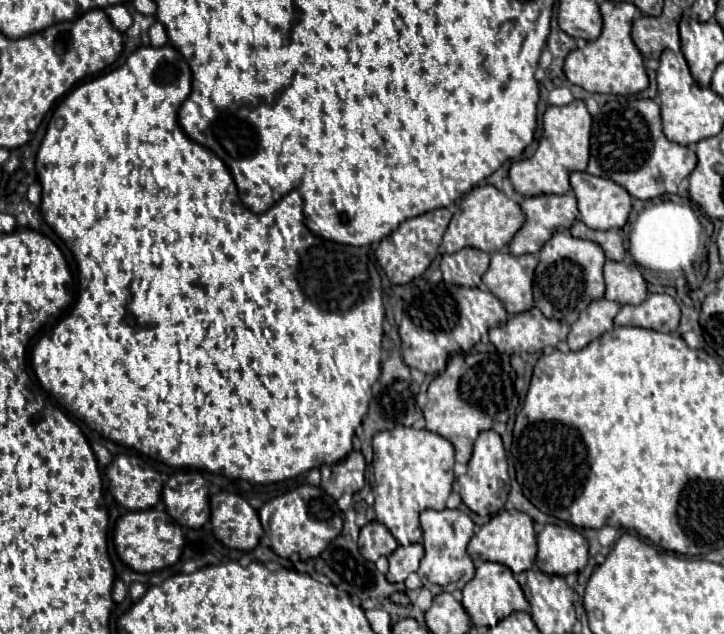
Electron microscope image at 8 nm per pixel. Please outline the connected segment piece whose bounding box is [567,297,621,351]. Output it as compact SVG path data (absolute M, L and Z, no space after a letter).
M605 297L595 299L583 313L579 313L579 319L571 325L571 331L567 335L567 343L571 351L583 349L593 339L601 337L603 333L613 329L613 317L619 311L619 303L609 301Z

